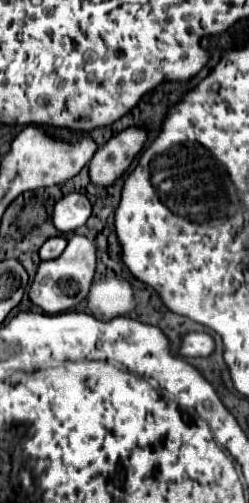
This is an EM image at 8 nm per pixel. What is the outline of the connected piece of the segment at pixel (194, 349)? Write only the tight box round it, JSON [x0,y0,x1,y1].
[181,333,213,357]

